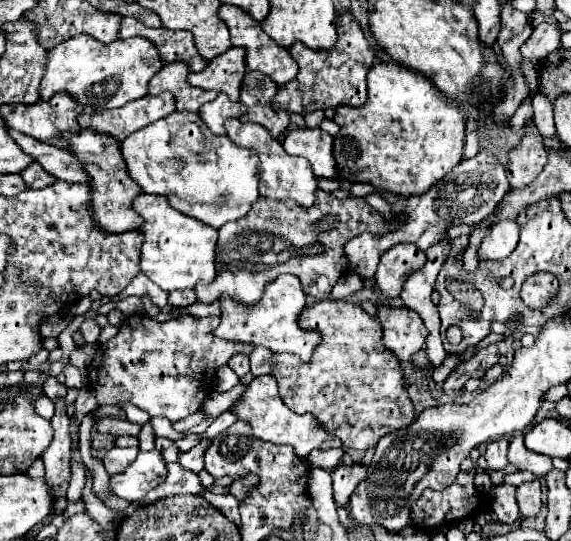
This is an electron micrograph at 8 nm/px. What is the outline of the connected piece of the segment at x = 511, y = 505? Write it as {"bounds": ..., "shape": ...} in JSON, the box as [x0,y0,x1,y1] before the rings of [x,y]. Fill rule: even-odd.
{"bounds":[490,485,518,523],"shape":[[[498,485],[490,491],[490,507],[498,521],[514,523],[518,519],[518,505],[516,505],[516,487],[514,485]]]}

